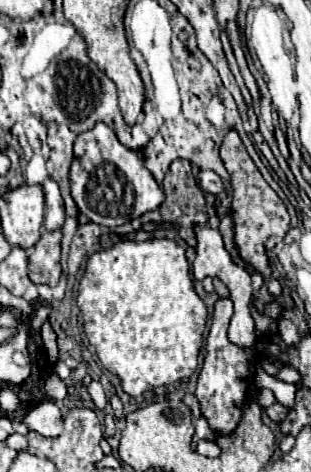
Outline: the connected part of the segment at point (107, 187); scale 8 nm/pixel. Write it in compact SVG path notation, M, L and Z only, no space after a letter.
M97 123L91 131L81 133L75 139L73 153L75 155L69 171L71 195L79 211L87 215L89 221L105 227L117 227L147 211L157 209L163 203L165 195L149 169L143 165L143 159L137 155L137 151L121 145L109 125Z

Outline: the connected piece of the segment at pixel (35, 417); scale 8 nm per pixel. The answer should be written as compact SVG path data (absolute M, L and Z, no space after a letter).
M41 401L25 415L23 421L31 431L41 433L43 437L57 437L63 433L61 411L53 401Z

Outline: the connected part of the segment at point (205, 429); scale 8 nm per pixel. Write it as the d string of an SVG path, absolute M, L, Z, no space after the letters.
M199 417L197 421L195 421L195 435L193 435L193 441L195 443L199 443L199 441L209 441L211 437L213 437L213 429L209 427L209 423L207 423L207 419L205 417Z

